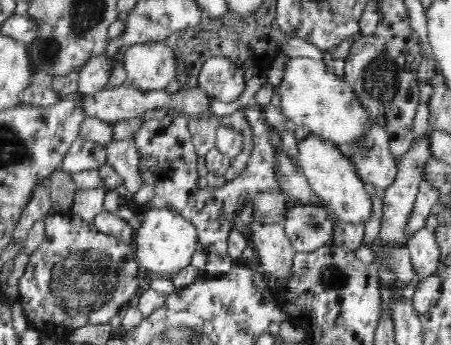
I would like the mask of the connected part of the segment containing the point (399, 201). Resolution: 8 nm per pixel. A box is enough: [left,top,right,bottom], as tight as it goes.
[379,138,430,244]

